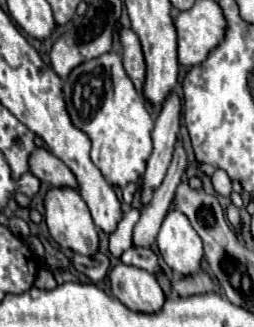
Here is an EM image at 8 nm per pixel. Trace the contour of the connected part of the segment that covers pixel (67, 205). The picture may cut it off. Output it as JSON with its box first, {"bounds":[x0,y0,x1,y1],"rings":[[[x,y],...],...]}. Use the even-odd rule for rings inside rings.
{"bounds":[45,188,99,256],"rings":[[[51,188],[47,192],[47,198],[45,198],[45,210],[47,210],[45,218],[47,218],[49,232],[59,246],[69,248],[69,250],[83,254],[83,256],[95,256],[97,254],[97,250],[99,250],[97,228],[91,220],[87,204],[83,202],[83,198],[79,196],[77,190],[73,190],[73,188]]]}

